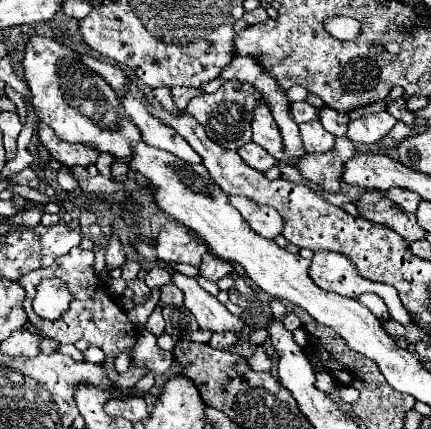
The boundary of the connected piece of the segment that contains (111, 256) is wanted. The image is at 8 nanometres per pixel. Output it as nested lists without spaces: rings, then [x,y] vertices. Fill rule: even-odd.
[[[112,232],[110,242],[108,242],[108,248],[106,248],[106,264],[110,268],[122,268],[124,262],[126,262],[126,254],[122,250],[122,242],[118,240],[116,232]]]

